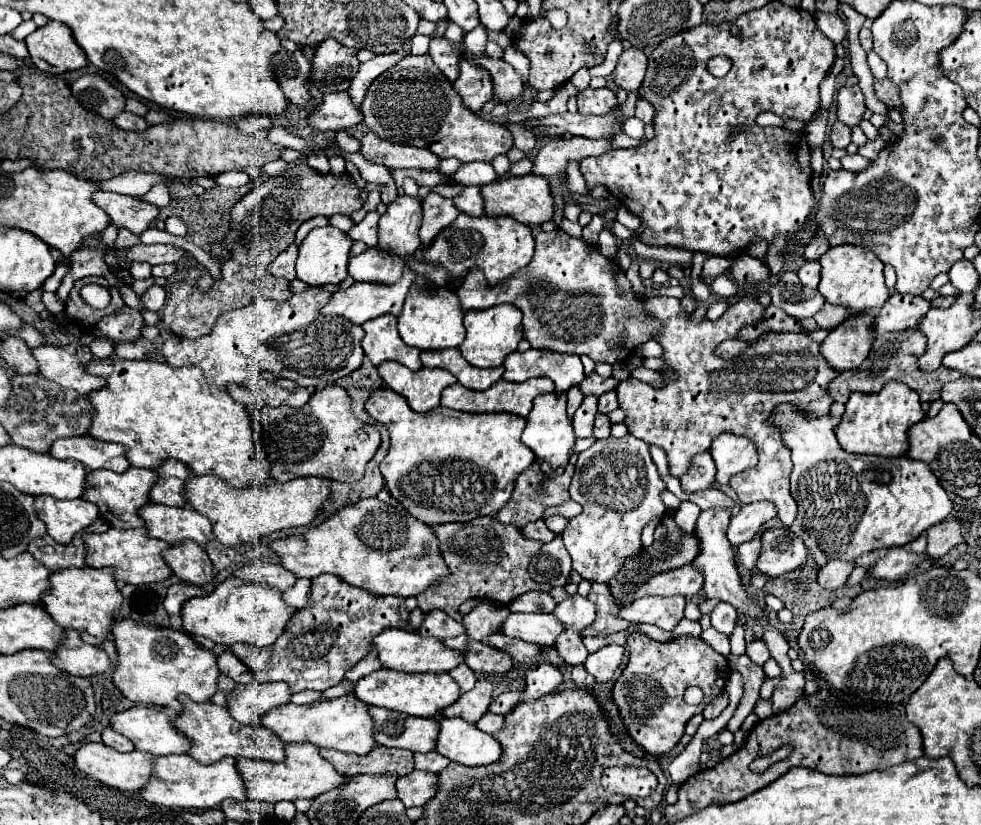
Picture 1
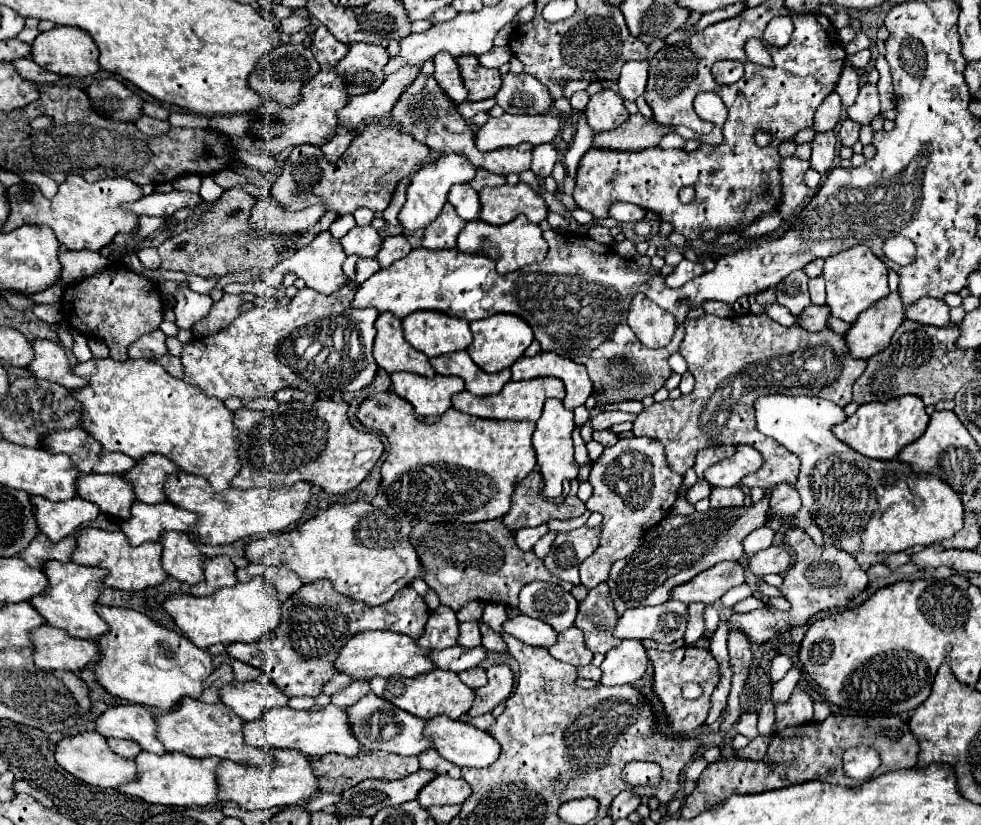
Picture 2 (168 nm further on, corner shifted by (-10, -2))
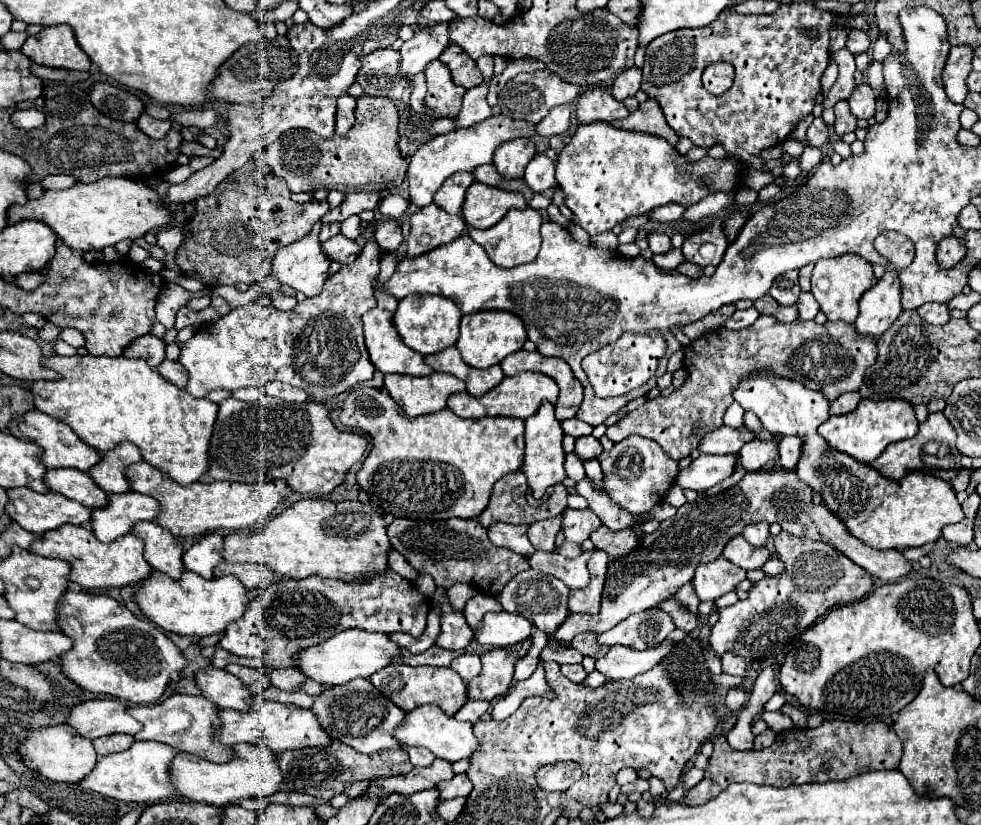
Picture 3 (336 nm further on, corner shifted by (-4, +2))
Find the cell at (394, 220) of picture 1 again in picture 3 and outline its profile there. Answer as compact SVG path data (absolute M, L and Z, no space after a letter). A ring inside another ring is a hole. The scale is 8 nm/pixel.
M504 114L500 116L490 116L484 122L478 122L470 128L464 130L454 130L442 136L436 136L432 140L428 140L426 144L422 144L416 154L410 158L410 166L408 166L408 192L410 192L410 202L418 208L432 204L432 196L436 194L436 190L442 186L442 182L452 176L454 172L460 170L474 170L482 164L490 164L492 162L492 154L494 150L512 138L520 138L520 136L534 136L534 124L528 122L516 122L512 118L506 118Z

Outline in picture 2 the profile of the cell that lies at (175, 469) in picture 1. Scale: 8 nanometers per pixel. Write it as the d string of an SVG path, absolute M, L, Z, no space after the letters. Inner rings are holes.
M146 454L124 476L128 480L132 480L136 498L140 502L160 504L160 502L168 502L168 498L164 494L164 482L174 472L180 472L180 468L170 458L166 458L162 454Z

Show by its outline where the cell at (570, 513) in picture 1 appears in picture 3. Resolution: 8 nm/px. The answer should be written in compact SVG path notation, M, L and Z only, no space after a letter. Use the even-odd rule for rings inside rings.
M554 516L554 518L548 518L548 520L540 520L540 522L534 522L528 528L528 538L530 538L530 542L532 542L532 546L536 550L552 552L560 528L562 528L562 518L560 516Z

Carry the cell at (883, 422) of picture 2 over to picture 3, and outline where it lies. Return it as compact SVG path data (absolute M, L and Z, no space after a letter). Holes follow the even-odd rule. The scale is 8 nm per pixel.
M862 400L854 412L842 416L830 416L818 426L818 434L838 452L846 452L854 460L868 464L876 460L884 448L892 442L914 438L918 432L918 420L914 416L914 406L906 400Z

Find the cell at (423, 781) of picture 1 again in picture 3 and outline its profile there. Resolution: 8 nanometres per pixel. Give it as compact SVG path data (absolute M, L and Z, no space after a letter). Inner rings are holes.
M456 774L452 780L438 784L438 792L440 792L442 800L450 800L450 798L458 798L458 796L468 796L472 788L474 786L472 786L472 782L468 780L466 774Z

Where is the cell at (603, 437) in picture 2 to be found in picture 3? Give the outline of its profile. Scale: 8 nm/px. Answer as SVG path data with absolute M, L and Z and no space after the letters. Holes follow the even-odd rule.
M582 436L576 440L576 448L574 448L576 456L586 462L586 460L592 460L592 458L598 458L600 452L602 452L602 444L594 438L594 436Z

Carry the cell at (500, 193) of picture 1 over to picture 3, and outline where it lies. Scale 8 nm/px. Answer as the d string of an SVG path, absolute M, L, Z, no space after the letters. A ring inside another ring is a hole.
M474 182L462 206L462 216L470 228L494 226L510 208L526 208L526 200L520 192L506 192L482 182Z

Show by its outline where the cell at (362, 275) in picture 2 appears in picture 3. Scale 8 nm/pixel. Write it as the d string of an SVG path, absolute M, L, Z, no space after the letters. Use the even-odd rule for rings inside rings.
M366 242L366 248L358 254L352 266L342 266L332 278L326 280L322 294L314 298L306 298L298 302L298 306L290 312L282 312L274 306L262 306L260 302L252 302L248 306L240 306L230 314L222 316L218 322L200 328L184 346L180 354L180 364L190 372L186 392L196 398L204 398L210 390L238 390L246 386L264 386L268 382L280 380L288 382L296 388L304 388L310 398L316 402L326 402L332 396L338 396L350 390L354 384L370 380L374 374L374 364L368 360L368 352L364 346L364 330L362 316L376 306L374 298L374 280L380 272L378 246L374 242Z

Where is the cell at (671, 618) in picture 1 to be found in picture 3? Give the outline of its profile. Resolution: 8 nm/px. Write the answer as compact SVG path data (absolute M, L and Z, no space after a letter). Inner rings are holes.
M650 608L630 618L622 620L618 626L598 636L598 644L604 646L630 646L634 650L648 650L658 646L670 632L674 624L670 616L658 608Z

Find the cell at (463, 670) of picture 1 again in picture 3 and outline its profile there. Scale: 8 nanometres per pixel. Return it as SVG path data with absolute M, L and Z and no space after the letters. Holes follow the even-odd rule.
M460 654L458 658L454 658L454 662L452 662L450 668L456 670L456 672L464 678L464 682L468 682L468 680L472 680L472 678L480 672L480 668L482 668L480 656L476 656L476 654Z

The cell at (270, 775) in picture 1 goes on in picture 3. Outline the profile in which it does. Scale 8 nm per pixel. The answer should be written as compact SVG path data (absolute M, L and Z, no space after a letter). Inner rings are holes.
M234 744L232 752L234 752L234 758L230 758L230 762L224 762L224 764L212 764L194 754L184 754L184 752L174 756L174 762L170 764L170 776L172 776L172 786L176 794L192 802L226 806L238 798L272 796L274 792L278 792L278 786L282 782L282 772L278 770L276 756L270 750L262 746Z

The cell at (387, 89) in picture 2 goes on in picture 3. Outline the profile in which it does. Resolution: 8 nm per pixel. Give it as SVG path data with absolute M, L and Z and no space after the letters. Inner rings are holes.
M450 22L434 24L426 30L416 32L416 36L408 42L404 42L400 54L402 54L402 64L400 70L408 76L418 74L420 70L426 68L432 60L440 56L440 52L450 44L450 34L448 34Z

